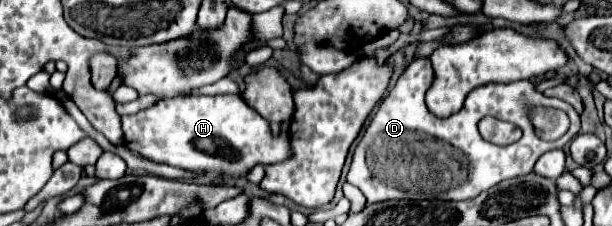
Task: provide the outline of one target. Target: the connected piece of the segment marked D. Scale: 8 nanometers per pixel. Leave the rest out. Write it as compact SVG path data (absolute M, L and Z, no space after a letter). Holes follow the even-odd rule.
M425 57L411 61L395 87L387 93L387 99L379 103L377 115L373 117L361 143L357 145L347 181L359 187L369 203L389 199L461 201L477 197L479 193L491 189L505 179L531 173L533 165L543 153L547 153L549 149L565 147L579 133L581 127L579 115L569 103L555 97L545 97L531 81L479 85L467 95L465 105L459 113L449 117L437 117L429 111L425 103L425 93L429 87L427 83L431 81L435 81L431 61ZM529 105L563 109L571 119L569 131L557 141L541 141L535 135L533 125L529 123ZM487 115L517 125L523 131L523 139L507 147L497 147L483 141L477 131L477 123Z

